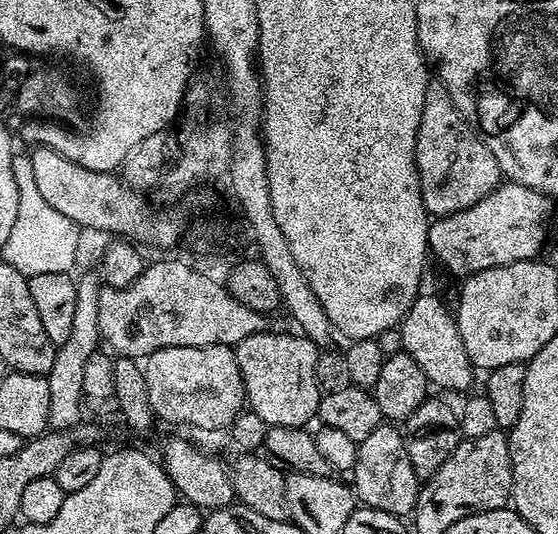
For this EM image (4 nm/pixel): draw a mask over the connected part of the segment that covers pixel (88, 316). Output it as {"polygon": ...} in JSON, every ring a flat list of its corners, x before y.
{"polygon":[[85,275,82,279,76,280,77,296,75,297,75,317,71,333,67,336,67,341,63,341,63,345,57,348,55,365,51,365,49,374,45,376,49,404,51,404,49,427,55,431,62,431,82,422,83,372,88,358,99,350,99,344,102,342,99,329,99,293,102,284,99,282,98,276,93,275]]}

